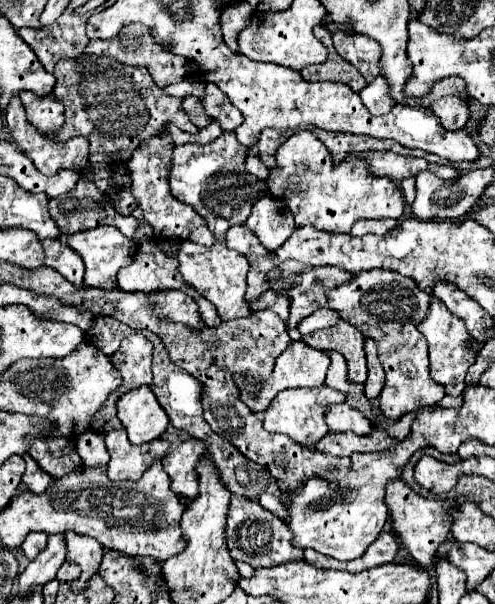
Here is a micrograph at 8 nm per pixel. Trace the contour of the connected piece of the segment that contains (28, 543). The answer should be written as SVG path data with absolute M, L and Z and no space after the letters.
M31 532L31 534L23 540L23 544L21 544L21 548L23 548L23 552L25 552L25 556L27 556L29 560L33 560L46 546L47 534L43 534L43 532Z

